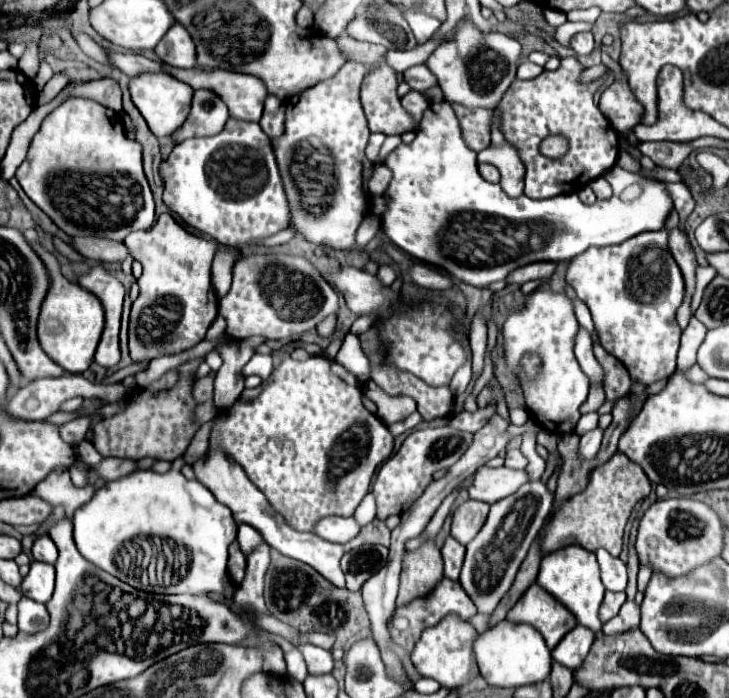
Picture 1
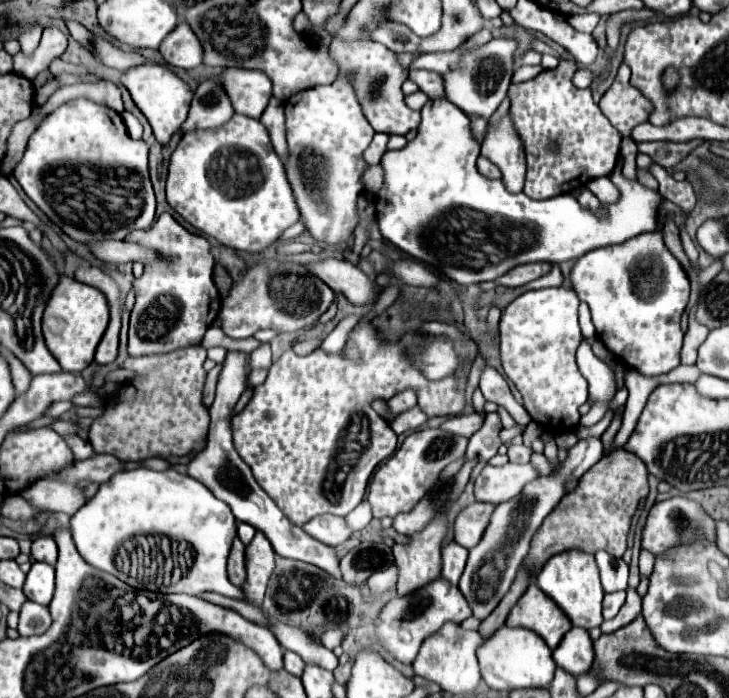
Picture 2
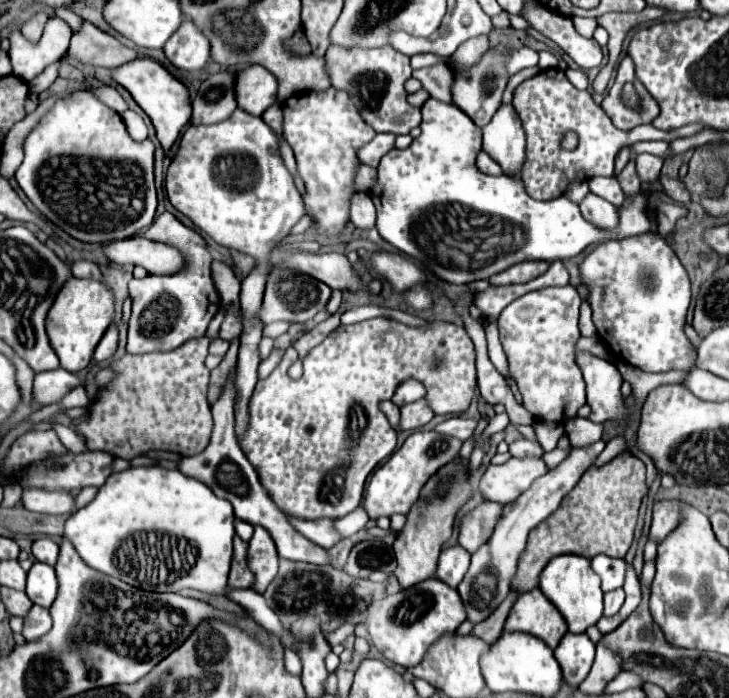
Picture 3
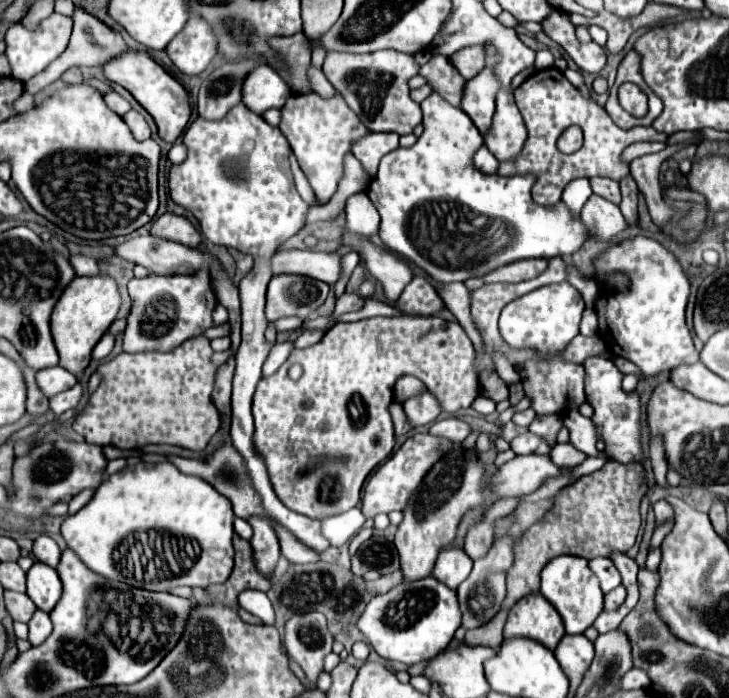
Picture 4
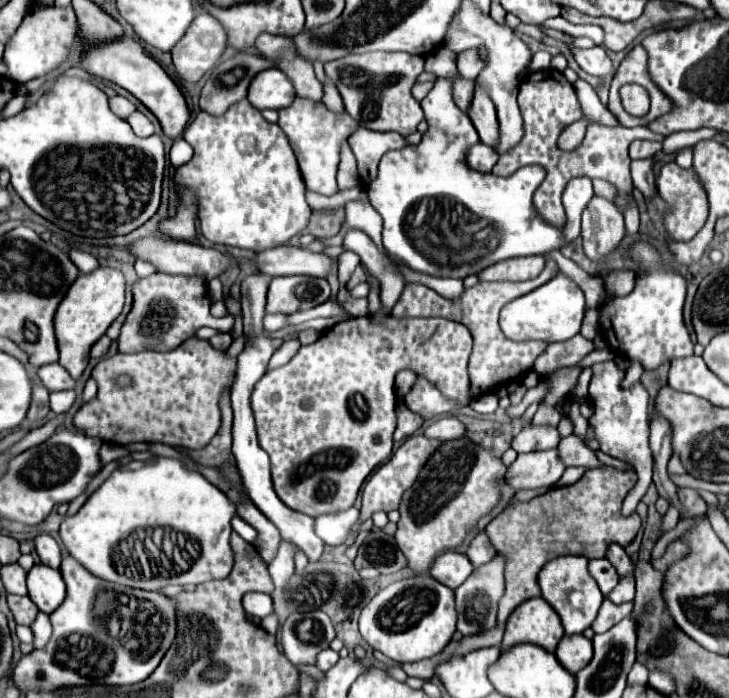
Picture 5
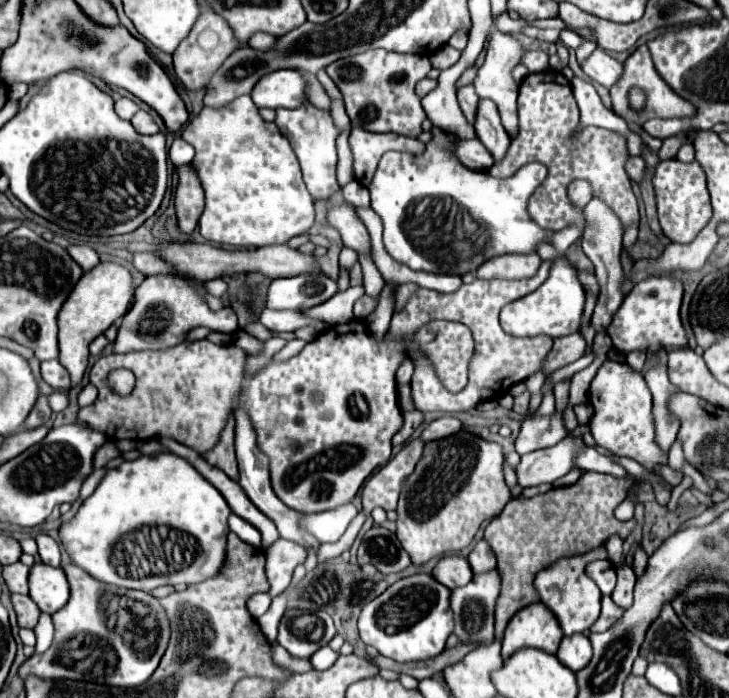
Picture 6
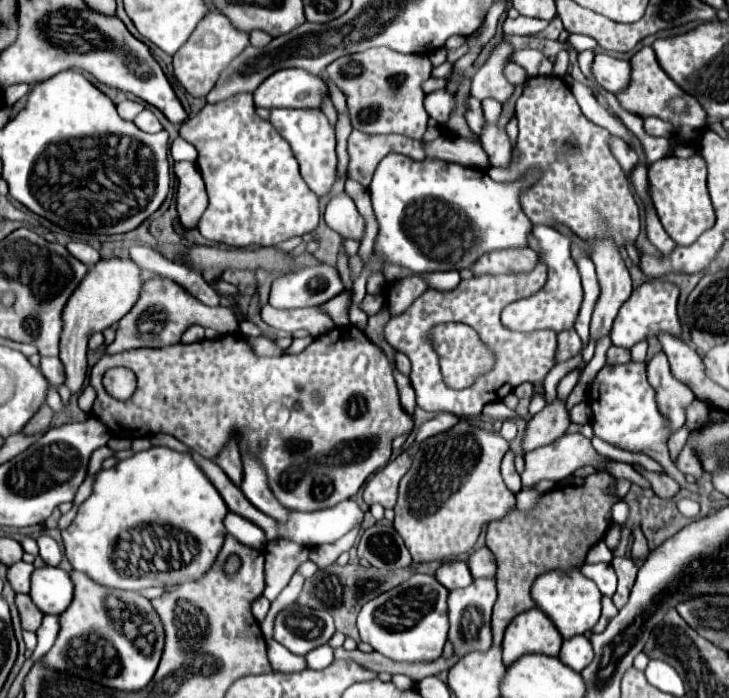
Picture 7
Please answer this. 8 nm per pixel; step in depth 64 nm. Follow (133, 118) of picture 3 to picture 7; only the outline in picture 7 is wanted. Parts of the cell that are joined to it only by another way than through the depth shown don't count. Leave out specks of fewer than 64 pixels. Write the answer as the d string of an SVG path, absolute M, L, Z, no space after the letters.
M142 110L142 114L138 114L138 118L134 118L134 124L144 132L160 132L162 130L162 124L150 110Z

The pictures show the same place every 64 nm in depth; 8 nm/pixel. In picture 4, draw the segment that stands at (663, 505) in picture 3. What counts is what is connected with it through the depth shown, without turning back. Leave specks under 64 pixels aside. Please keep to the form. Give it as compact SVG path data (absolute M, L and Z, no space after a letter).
M658 500L654 504L654 512L656 512L656 524L662 524L666 518L670 518L674 514L672 506L666 500Z

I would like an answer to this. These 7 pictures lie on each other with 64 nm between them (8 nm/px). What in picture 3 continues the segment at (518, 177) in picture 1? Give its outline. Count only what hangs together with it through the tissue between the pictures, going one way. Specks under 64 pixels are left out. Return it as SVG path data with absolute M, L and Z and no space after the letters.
M500 104L490 124L482 128L482 134L484 134L482 150L486 150L490 158L494 158L502 166L504 174L518 178L518 170L524 162L526 134L514 106Z

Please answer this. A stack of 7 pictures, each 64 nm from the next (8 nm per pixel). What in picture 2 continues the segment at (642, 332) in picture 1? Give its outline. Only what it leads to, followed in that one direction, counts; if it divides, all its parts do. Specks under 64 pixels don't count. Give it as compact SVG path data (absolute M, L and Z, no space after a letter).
M646 232L634 236L622 244L612 244L604 248L594 248L578 258L572 268L572 284L580 300L590 306L592 322L596 326L598 338L606 348L622 358L626 366L638 370L646 376L666 374L680 366L680 350L684 342L684 332L680 328L680 318L688 306L690 298L690 280L678 258L666 248L662 232Z

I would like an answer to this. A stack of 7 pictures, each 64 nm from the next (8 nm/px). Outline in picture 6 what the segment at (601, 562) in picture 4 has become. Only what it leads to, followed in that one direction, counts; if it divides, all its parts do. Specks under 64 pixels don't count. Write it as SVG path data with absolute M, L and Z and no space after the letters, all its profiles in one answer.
M596 560L586 566L586 574L598 584L600 592L610 596L616 586L616 566L610 560Z

